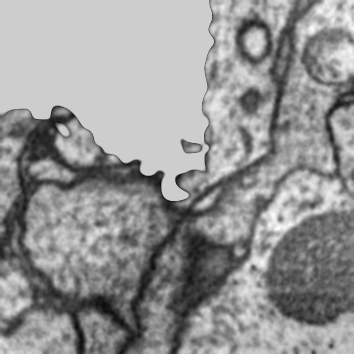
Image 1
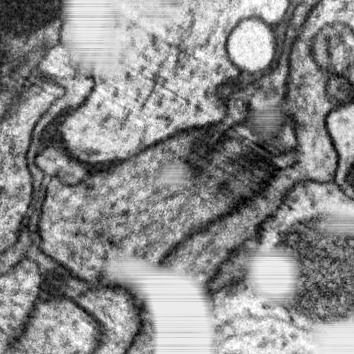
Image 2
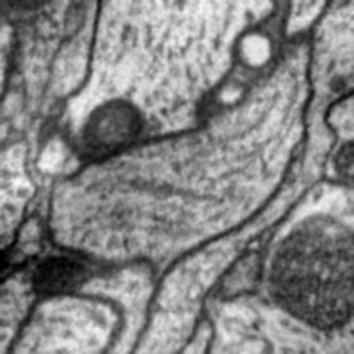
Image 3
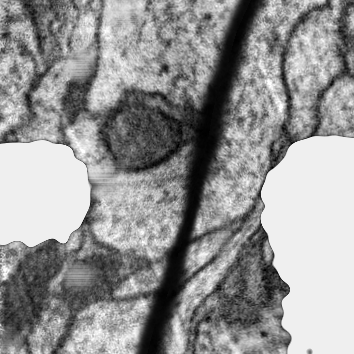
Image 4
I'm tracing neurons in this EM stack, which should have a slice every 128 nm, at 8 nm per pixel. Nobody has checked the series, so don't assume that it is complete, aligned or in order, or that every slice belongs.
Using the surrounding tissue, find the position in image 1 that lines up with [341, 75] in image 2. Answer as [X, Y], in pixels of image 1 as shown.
[343, 82]

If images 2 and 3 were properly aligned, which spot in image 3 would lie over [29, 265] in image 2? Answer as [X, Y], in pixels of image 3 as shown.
[24, 264]

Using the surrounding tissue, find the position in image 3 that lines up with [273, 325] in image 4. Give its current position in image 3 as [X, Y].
[292, 337]

